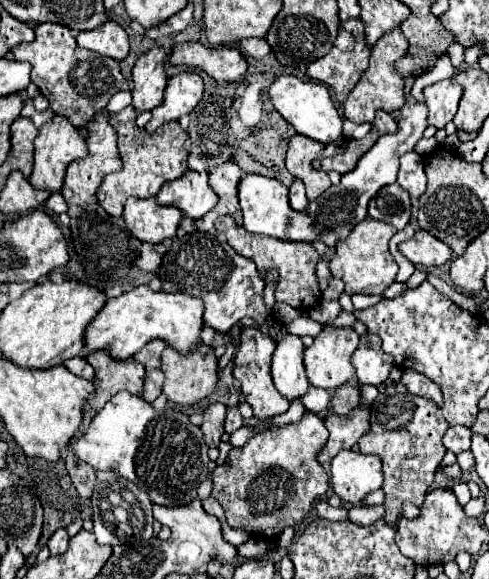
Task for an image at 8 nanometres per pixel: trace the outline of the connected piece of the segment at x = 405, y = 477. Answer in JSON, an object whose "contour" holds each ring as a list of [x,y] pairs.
{"contour":[[[402,383],[386,385],[386,391],[374,399],[370,431],[362,435],[358,447],[362,453],[378,455],[384,463],[384,521],[390,527],[398,527],[398,521],[402,521],[404,503],[414,503],[418,507],[422,505],[434,473],[446,453],[446,447],[442,445],[446,429],[448,421],[442,417],[442,411],[434,405],[434,401],[412,395]]]}

